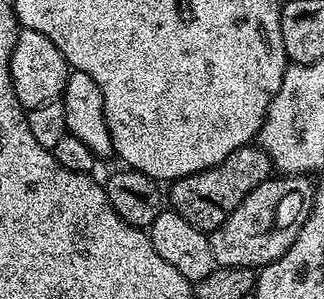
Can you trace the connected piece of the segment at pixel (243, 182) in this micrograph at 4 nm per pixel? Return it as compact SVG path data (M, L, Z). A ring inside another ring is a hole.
M250 145L241 147L235 153L231 153L219 165L211 169L203 169L199 173L189 173L182 179L174 179L167 187L167 203L183 221L191 221L195 229L203 232L214 231L259 185L264 179L270 178L274 174L275 168L266 151L262 151L260 146Z

